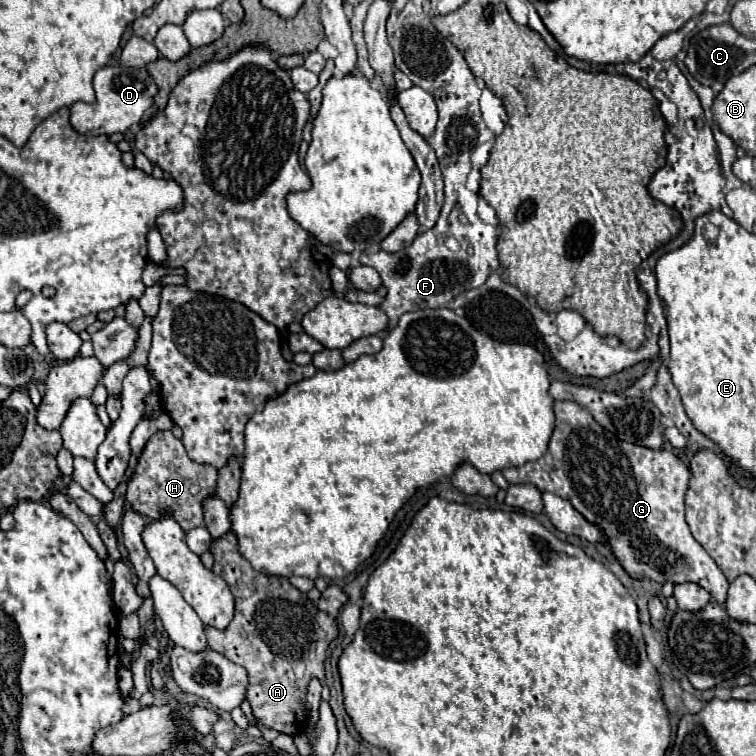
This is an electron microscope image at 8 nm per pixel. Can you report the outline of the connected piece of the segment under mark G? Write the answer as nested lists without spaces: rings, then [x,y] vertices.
[[[556,401],[556,429],[552,433],[548,453],[538,461],[526,463],[522,467],[504,469],[502,475],[512,483],[532,483],[540,491],[550,491],[570,501],[588,523],[602,529],[606,545],[624,567],[632,579],[648,579],[654,583],[698,583],[712,597],[724,605],[728,581],[714,559],[702,549],[702,545],[692,537],[688,523],[684,521],[684,493],[688,487],[690,469],[686,463],[668,449],[648,449],[642,445],[618,441],[616,437],[606,439],[602,427],[592,419],[592,415],[572,401]]]

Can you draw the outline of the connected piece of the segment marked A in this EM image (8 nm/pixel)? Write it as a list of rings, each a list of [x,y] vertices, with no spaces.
[[[228,531],[224,537],[216,539],[210,547],[214,555],[214,567],[212,571],[230,585],[234,597],[236,597],[236,615],[226,631],[218,631],[214,627],[206,627],[208,645],[218,651],[220,655],[228,657],[232,663],[242,665],[248,671],[250,685],[248,685],[248,703],[252,705],[254,717],[270,729],[276,729],[278,733],[286,735],[298,735],[306,725],[306,691],[308,683],[312,679],[324,681],[324,659],[328,645],[338,637],[338,623],[328,613],[320,611],[304,593],[296,591],[296,587],[290,585],[286,577],[274,577],[266,575],[262,571],[256,571],[242,555],[236,543],[236,533]]]

